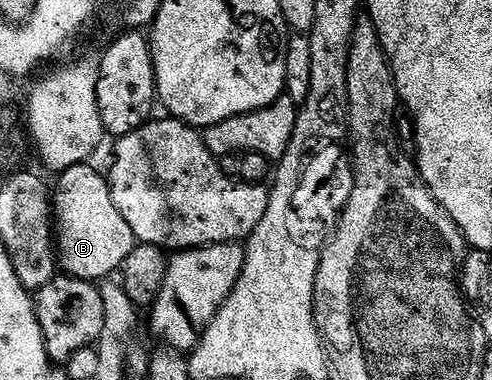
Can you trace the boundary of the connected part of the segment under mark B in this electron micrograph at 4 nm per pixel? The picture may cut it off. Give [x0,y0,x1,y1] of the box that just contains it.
[51,164,137,282]

